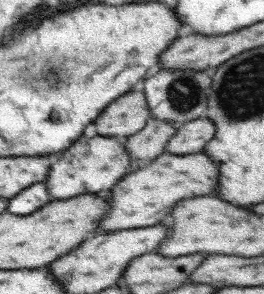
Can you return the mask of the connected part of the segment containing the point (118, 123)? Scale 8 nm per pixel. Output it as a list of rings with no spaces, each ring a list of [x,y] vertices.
[[[130,91],[110,102],[93,122],[98,136],[125,139],[141,131],[149,118],[144,91]]]

